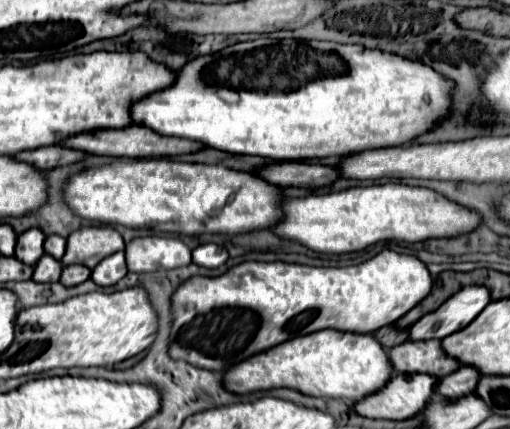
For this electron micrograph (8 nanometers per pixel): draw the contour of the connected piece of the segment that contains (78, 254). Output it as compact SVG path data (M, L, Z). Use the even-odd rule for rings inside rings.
M86 226L68 236L62 264L94 268L100 260L120 250L124 250L124 240L112 226Z

